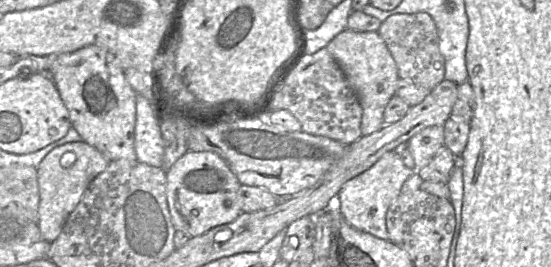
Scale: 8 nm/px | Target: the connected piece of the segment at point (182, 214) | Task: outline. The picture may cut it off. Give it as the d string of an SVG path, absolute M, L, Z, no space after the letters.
M188 151L166 171L166 182L168 208L174 228L176 231L180 230L190 237L201 236L214 227L231 223L243 213L238 200L238 190L241 183L227 162L214 152Z

